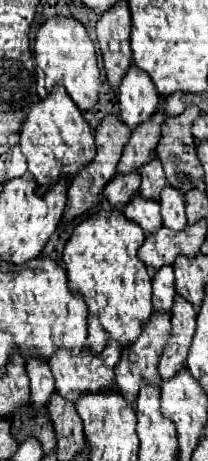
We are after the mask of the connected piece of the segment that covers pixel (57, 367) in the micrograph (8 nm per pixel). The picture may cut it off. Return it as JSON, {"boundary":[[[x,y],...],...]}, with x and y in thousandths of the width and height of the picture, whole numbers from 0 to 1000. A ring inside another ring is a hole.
{"boundary":[[[519,746],[481,772],[452,772],[433,759],[394,759],[375,772],[346,772],[317,755],[288,755],[250,777],[240,777],[240,803],[269,824],[269,846],[288,859],[365,876],[365,868],[404,850],[538,850],[548,846],[548,794],[567,790],[587,772],[587,759],[567,746]]]}

